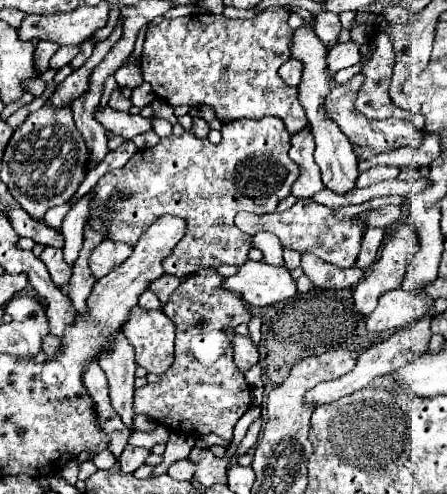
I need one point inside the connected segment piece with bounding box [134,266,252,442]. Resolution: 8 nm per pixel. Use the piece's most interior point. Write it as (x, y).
(203, 392)

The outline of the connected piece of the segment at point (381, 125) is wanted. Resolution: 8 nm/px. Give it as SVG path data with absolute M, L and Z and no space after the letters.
M360 74L352 76L346 84L336 84L332 80L332 90L326 98L326 112L330 114L330 118L334 118L338 122L340 130L350 138L356 156L358 158L370 158L374 154L380 154L380 152L386 152L386 150L392 150L392 148L400 148L400 146L420 146L422 140L424 140L424 132L414 128L410 120L398 120L398 118L368 120L356 110L354 102L356 102L356 92L358 92L360 84L362 84Z

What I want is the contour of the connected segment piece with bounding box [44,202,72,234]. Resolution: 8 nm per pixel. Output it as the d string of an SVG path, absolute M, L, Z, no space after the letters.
M64 202L62 206L50 208L50 210L44 214L44 224L46 224L46 226L52 226L56 232L62 234L62 220L64 220L64 216L68 214L70 208L72 208L70 202Z

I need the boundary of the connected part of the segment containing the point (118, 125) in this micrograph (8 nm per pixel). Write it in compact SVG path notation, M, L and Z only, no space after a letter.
M98 108L94 116L104 128L112 130L114 134L118 134L122 138L134 138L138 134L152 130L152 118L144 118L140 114L116 112L112 108Z

